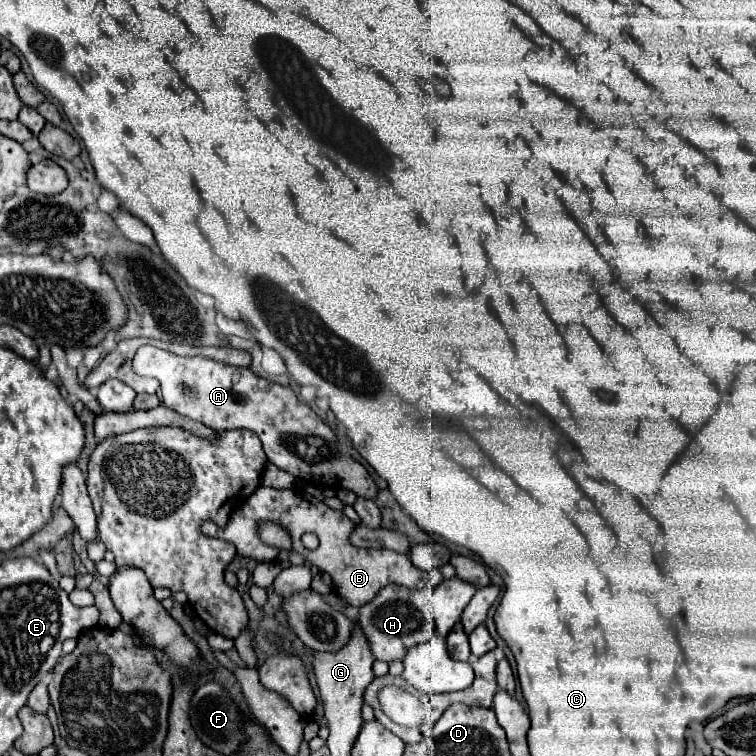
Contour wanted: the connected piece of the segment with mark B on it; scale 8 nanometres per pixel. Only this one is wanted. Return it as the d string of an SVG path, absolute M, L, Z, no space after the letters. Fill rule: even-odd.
M259 486L241 508L237 508L225 528L217 526L211 520L205 520L201 524L201 534L211 536L211 538L221 538L227 542L233 542L237 546L237 554L243 558L251 558L257 562L275 562L283 558L283 552L275 546L265 544L259 538L259 526L261 522L275 522L281 528L285 528L291 536L293 550L305 556L309 564L315 564L321 572L327 572L333 580L333 590L343 596L351 606L363 606L371 602L377 592L387 586L387 584L399 584L407 588L425 588L427 586L427 572L421 568L415 568L411 560L405 554L385 550L385 548L355 548L349 542L349 534L353 530L353 522L341 512L329 508L325 502L307 496L299 490L275 490L267 486ZM305 532L313 532L319 536L319 548L317 550L307 550L301 542L301 536Z

